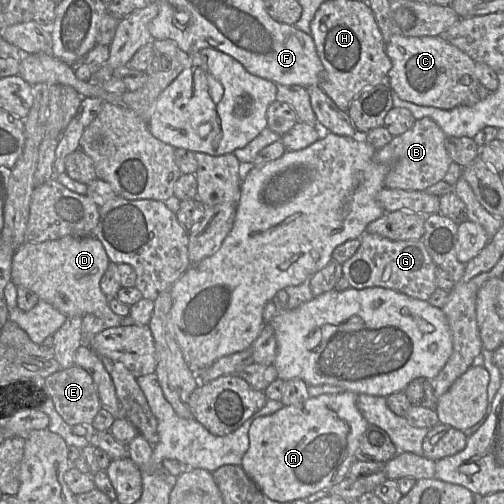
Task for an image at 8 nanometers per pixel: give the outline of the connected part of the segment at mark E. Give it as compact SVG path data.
M78 366L59 370L45 378L43 388L39 391L39 400L42 400L43 396L52 400L56 412L70 426L92 425L96 414L102 409L101 400L92 377Z

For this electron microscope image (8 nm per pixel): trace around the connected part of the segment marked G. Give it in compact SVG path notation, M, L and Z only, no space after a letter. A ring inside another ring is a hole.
M364 232L357 251L342 263L342 278L356 289L383 287L399 291L413 298L428 300L438 287L437 266L420 240L393 241Z

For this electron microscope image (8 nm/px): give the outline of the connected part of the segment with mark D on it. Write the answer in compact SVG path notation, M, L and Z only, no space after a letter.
M95 236L24 242L12 258L11 282L32 291L39 300L49 303L66 317L93 314L103 321L106 329L113 328L120 326L123 317L111 311L100 289L100 280L109 264L102 243Z

